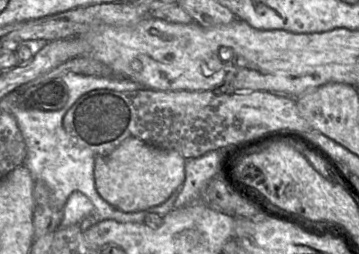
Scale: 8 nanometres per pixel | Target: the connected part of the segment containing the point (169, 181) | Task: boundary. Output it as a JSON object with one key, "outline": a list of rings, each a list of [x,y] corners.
{"outline":[[[128,138],[113,152],[96,156],[94,181],[100,196],[122,212],[144,211],[165,202],[185,180],[185,159],[174,150],[146,144],[138,138]]]}

